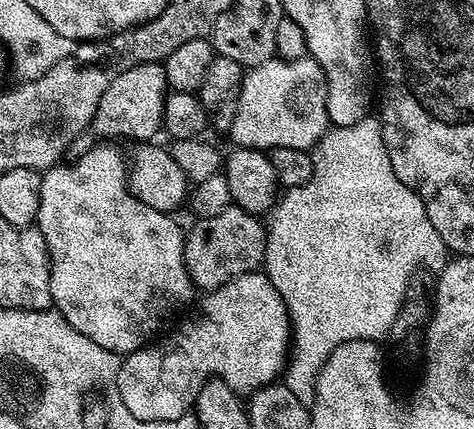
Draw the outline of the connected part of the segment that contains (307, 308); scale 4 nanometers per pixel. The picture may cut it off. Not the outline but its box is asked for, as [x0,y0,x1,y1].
[263,115,446,406]

